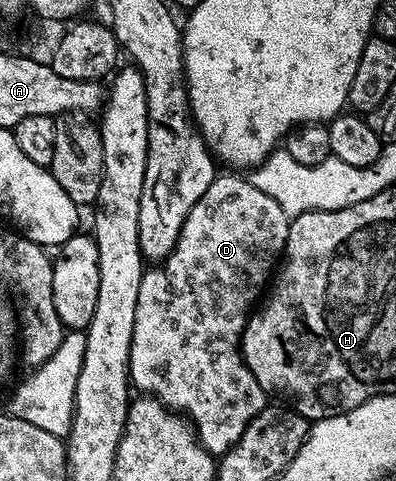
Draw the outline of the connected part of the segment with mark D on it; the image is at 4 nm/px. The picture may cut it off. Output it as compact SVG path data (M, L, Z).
M219 175L216 176L213 183L209 183L209 191L205 191L205 195L201 195L201 199L197 199L193 211L189 211L189 219L185 219L185 227L181 227L177 247L173 247L173 251L167 256L167 260L162 262L161 267L151 267L144 272L141 279L141 291L137 291L137 319L133 319L133 339L129 351L130 384L140 394L158 397L162 405L174 409L176 413L186 417L195 426L195 434L199 436L200 443L213 455L228 453L237 443L237 439L241 439L241 435L245 435L245 427L249 427L249 423L253 423L255 416L269 403L269 394L261 387L261 383L257 383L257 379L253 379L253 371L249 371L249 367L243 362L241 342L247 318L256 308L261 294L268 288L269 282L276 272L277 262L282 258L289 224L285 211L281 211L281 207L277 207L277 203L273 199L269 199L269 195L265 195L265 191L257 191L257 187L253 187L253 183L246 176L235 176L239 177Z

